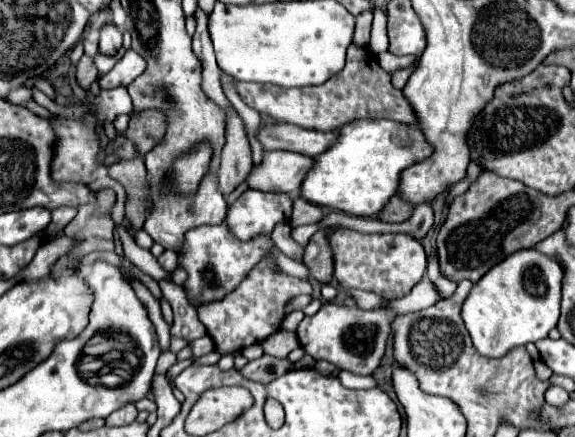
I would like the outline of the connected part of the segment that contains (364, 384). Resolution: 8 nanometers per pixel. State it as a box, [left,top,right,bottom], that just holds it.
[339,371,375,389]

